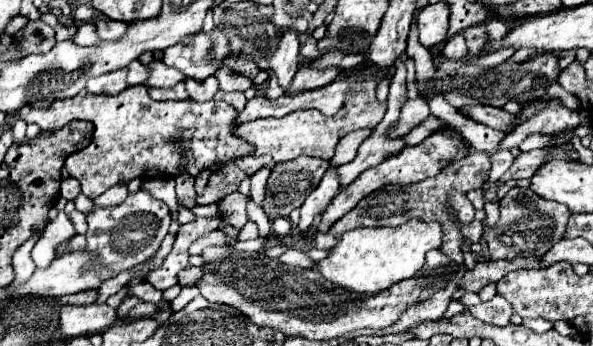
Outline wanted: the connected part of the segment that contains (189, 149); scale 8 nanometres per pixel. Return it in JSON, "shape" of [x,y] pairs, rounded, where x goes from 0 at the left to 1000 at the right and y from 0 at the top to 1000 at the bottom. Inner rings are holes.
{"shape":[[[239,243],[216,249],[196,277],[152,277],[145,260],[135,260],[125,283],[91,295],[81,312],[40,306],[34,341],[44,358],[64,358],[74,382],[101,376],[121,347],[152,347],[159,358],[162,422],[118,445],[108,474],[115,503],[135,526],[138,561],[152,578],[185,538],[216,532],[226,514],[293,514],[307,491],[331,514],[354,480],[411,457],[428,434],[398,387],[401,318],[378,289],[260,295]]]}

